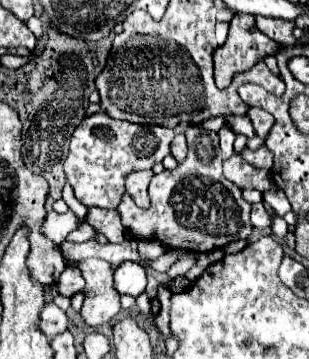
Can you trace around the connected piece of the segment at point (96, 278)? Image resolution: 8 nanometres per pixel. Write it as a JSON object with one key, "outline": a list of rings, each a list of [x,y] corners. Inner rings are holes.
{"outline":[[[97,258],[81,260],[79,268],[85,276],[85,308],[81,308],[81,316],[89,326],[99,326],[109,322],[121,310],[119,292],[113,286],[115,268]]]}

